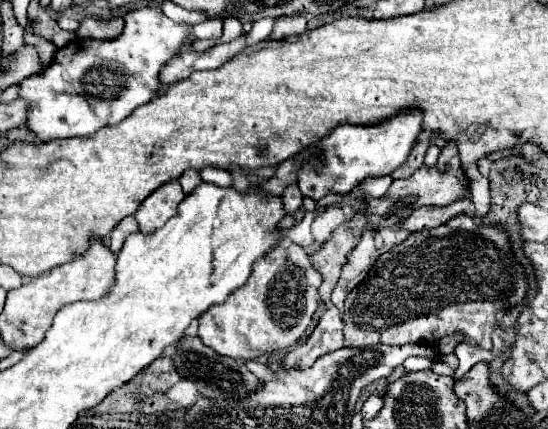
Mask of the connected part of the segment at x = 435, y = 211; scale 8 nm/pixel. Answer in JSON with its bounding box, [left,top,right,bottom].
[394,198,470,232]

